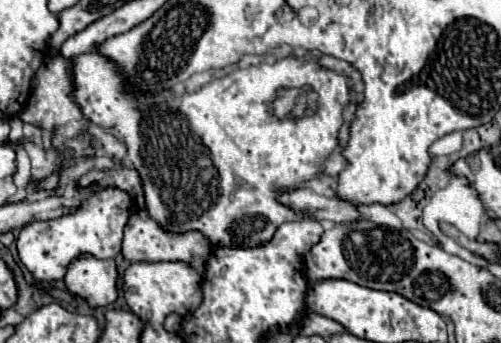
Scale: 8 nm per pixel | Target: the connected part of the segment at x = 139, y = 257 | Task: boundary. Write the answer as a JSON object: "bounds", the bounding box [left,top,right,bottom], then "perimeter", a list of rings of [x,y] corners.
{"bounds":[122,212,210,272],"perimeter":[[[136,212],[130,216],[130,222],[124,230],[124,242],[122,242],[122,254],[124,258],[132,262],[162,262],[162,260],[182,260],[192,266],[196,266],[198,272],[204,272],[204,256],[210,254],[210,244],[204,240],[200,232],[186,232],[186,234],[170,234],[164,232],[152,218],[148,218],[144,212]]]}

